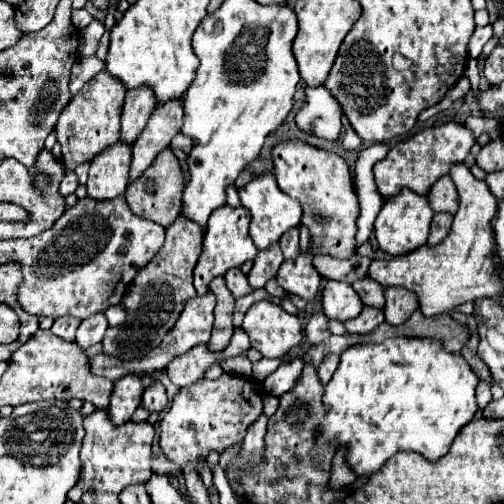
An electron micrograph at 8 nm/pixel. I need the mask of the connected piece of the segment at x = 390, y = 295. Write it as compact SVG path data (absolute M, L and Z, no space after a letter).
M385 287L385 321L391 325L401 325L405 323L413 311L419 309L417 295L409 289L399 289L399 287Z

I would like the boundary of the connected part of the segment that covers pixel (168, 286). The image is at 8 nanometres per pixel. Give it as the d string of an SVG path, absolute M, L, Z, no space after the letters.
M183 213L175 219L175 223L171 223L171 227L167 227L165 245L159 249L155 259L151 259L151 263L139 271L121 301L121 305L129 311L127 323L119 329L113 329L111 337L103 337L103 351L107 355L129 361L143 357L161 343L165 333L175 325L179 313L183 311L183 303L197 295L193 287L193 267L201 255L201 241L203 229L195 225L195 221L183 217Z

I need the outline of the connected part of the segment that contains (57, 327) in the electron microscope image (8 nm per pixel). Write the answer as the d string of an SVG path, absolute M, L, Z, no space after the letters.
M63 317L57 319L51 327L51 331L55 331L55 335L63 337L63 339L75 339L75 331L81 325L81 319L71 319L71 317Z

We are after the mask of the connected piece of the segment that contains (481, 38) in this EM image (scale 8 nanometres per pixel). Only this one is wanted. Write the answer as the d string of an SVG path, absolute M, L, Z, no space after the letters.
M487 25L487 27L475 27L475 33L473 33L471 41L469 41L469 57L477 59L479 53L481 53L481 49L483 49L483 45L485 45L491 37L493 37L491 25Z

